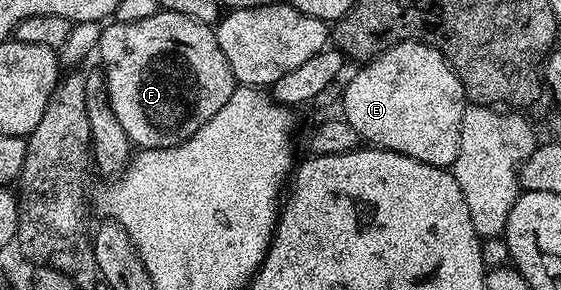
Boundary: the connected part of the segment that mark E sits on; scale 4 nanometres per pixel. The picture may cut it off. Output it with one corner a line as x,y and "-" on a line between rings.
399,40
396,46
384,50
373,60
365,61
359,68
362,69
347,82
346,89
342,92
341,115
348,122
348,126
352,126
352,130
356,130
356,134
360,134
362,141
375,148
387,148
390,152
399,152
405,156
411,156
420,162
431,164
437,168
449,169
453,166
456,162
456,154
460,154
460,122
464,118
468,97
462,85
462,79
454,73
454,67
444,58
444,54
440,54
440,50
436,50
432,46
421,44
418,40

